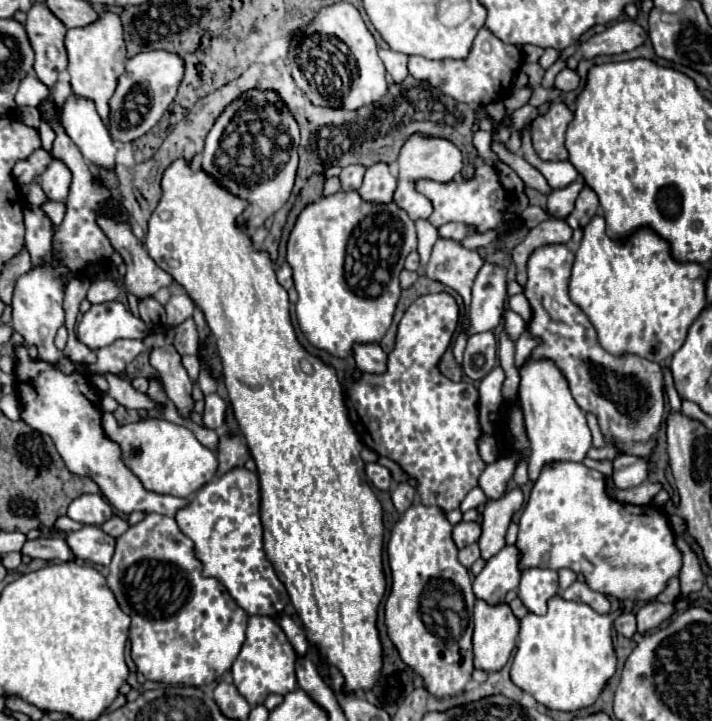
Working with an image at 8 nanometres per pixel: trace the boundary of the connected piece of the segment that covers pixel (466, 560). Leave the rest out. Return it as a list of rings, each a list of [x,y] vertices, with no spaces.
[[[469,544],[465,546],[463,550],[459,550],[459,562],[465,566],[465,568],[471,568],[471,564],[479,558],[479,546],[477,544]]]

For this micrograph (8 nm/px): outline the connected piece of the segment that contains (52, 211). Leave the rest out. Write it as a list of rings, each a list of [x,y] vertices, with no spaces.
[[[47,200],[39,206],[49,218],[53,224],[61,224],[63,216],[65,216],[65,202],[53,202],[53,200]]]

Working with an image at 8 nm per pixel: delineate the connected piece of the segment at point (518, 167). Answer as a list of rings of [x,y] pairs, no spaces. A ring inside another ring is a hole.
[[[493,140],[491,148],[493,148],[493,152],[497,152],[497,156],[499,156],[509,168],[513,168],[513,170],[517,172],[517,176],[519,176],[527,186],[531,186],[533,190],[541,192],[543,196],[549,196],[549,194],[553,192],[551,186],[547,184],[545,176],[543,176],[537,168],[533,168],[521,154],[511,154],[511,152],[507,152],[507,150],[503,148],[503,144],[497,142],[497,140]]]

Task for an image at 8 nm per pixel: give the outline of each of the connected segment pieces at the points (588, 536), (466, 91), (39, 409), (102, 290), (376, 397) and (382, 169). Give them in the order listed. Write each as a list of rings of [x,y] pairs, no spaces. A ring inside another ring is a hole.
[[[549,464],[547,468],[543,468],[539,480],[531,490],[529,504],[521,514],[515,548],[519,550],[519,570],[571,568],[575,574],[585,576],[585,582],[591,590],[613,596],[621,602],[655,600],[667,588],[667,582],[679,576],[681,570],[681,552],[675,546],[673,530],[669,526],[669,516],[665,514],[665,510],[659,510],[653,504],[635,506],[615,502],[605,492],[605,476],[597,470],[587,468],[585,464]]]
[[[481,28],[469,56],[465,60],[427,60],[421,56],[409,56],[409,76],[415,80],[425,80],[441,94],[455,98],[457,102],[485,106],[493,100],[503,100],[509,94],[511,78],[521,68],[523,56],[521,50],[513,44],[501,42],[487,28]]]
[[[21,344],[15,346],[15,354],[19,358],[15,366],[15,376],[17,376],[19,398],[23,402],[21,418],[23,422],[31,424],[31,428],[49,434],[53,438],[55,448],[61,454],[69,472],[93,478],[99,484],[105,498],[109,500],[109,504],[121,514],[131,514],[139,510],[143,514],[157,512],[173,518],[177,510],[187,506],[187,498],[147,492],[139,484],[137,476],[133,472],[127,472],[127,468],[123,468],[123,462],[119,460],[119,448],[115,448],[115,442],[109,440],[101,428],[99,392],[95,386],[91,386],[85,374],[77,372],[65,376],[53,364],[31,360],[27,348]]]
[[[95,280],[95,282],[91,282],[87,300],[91,304],[103,304],[103,302],[115,300],[117,294],[119,294],[119,286],[115,284],[115,280]]]
[[[446,292],[427,294],[417,298],[403,314],[397,330],[395,350],[389,354],[385,374],[363,374],[359,382],[351,380],[351,372],[345,376],[345,404],[349,418],[361,442],[375,450],[379,456],[395,460],[409,476],[417,478],[419,498],[423,504],[435,504],[443,510],[457,510],[465,494],[477,486],[483,460],[477,452],[479,428],[479,392],[471,384],[457,384],[445,378],[437,370],[437,362],[451,344],[453,332],[459,322],[459,304]]]
[[[375,164],[365,172],[363,186],[359,196],[365,202],[373,204],[389,204],[393,200],[393,192],[397,188],[397,178],[391,174],[387,164]]]

